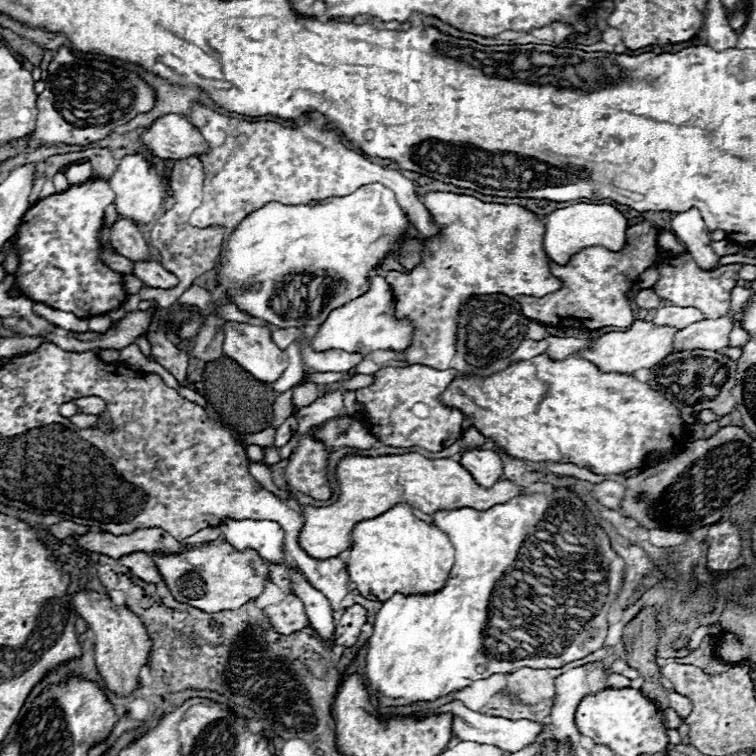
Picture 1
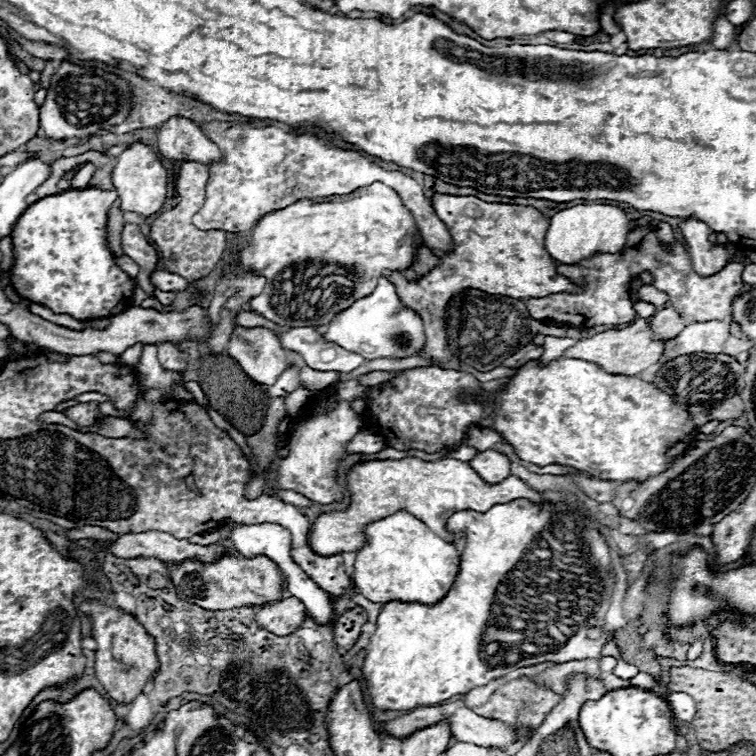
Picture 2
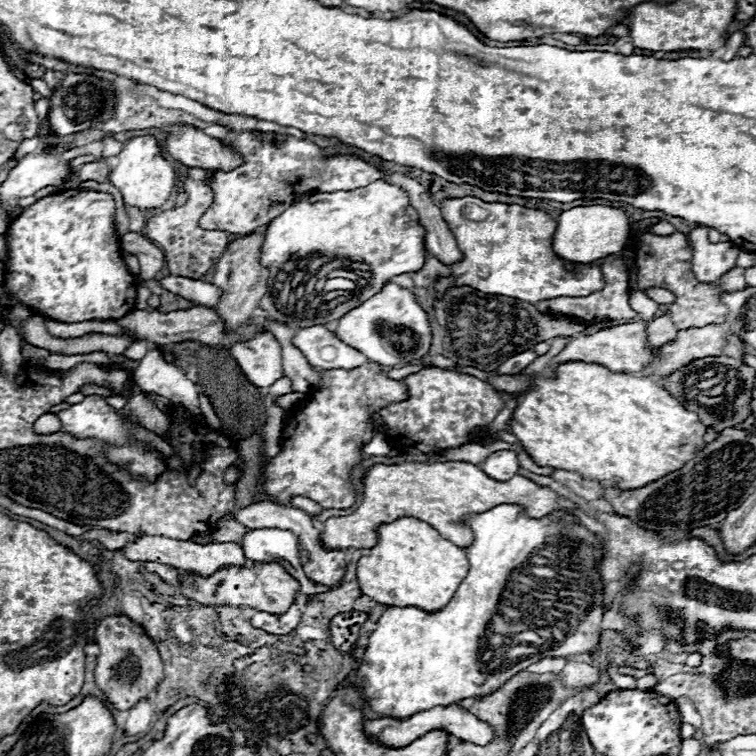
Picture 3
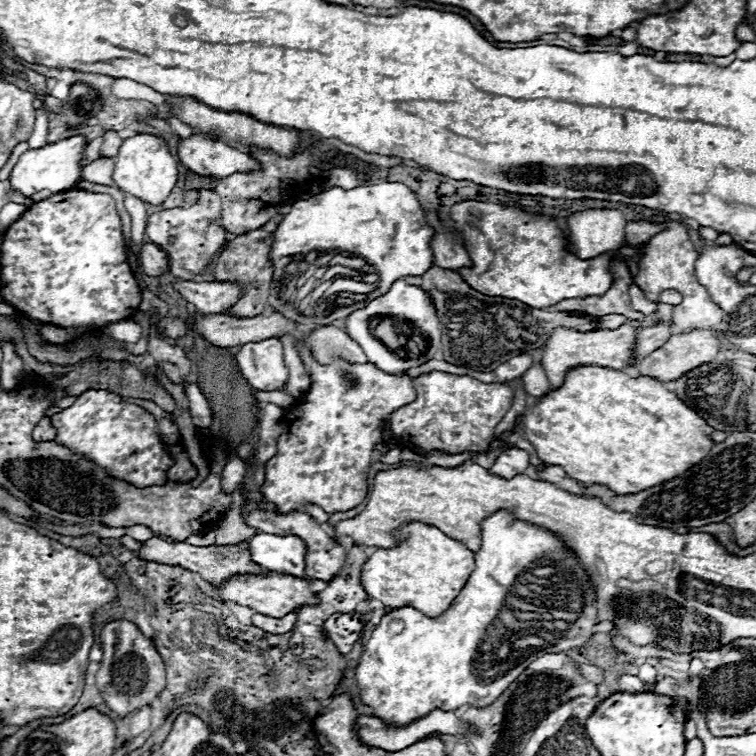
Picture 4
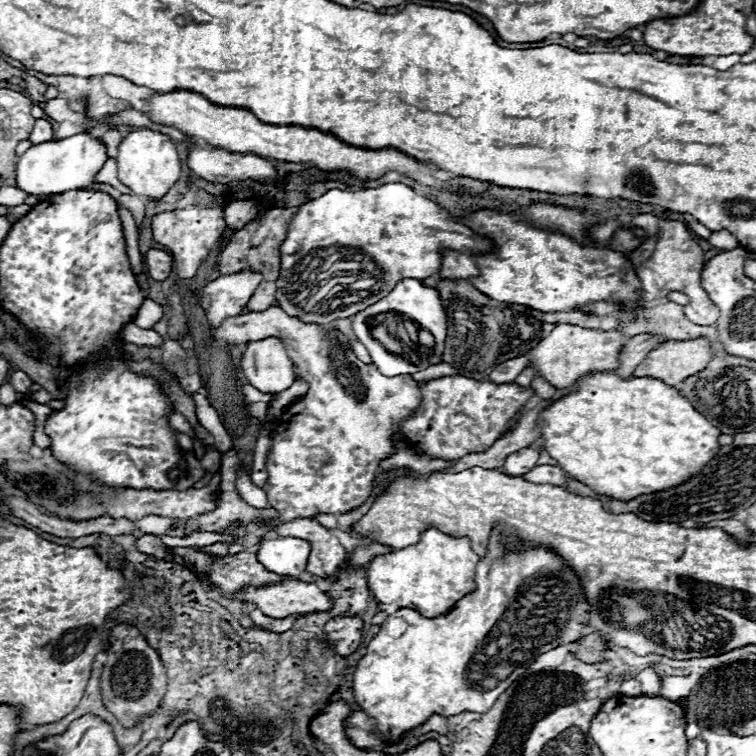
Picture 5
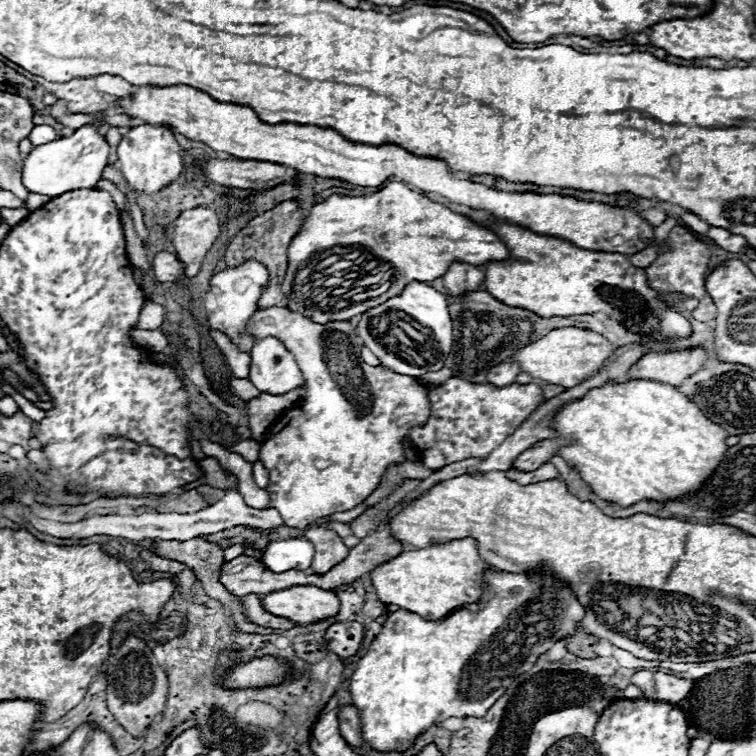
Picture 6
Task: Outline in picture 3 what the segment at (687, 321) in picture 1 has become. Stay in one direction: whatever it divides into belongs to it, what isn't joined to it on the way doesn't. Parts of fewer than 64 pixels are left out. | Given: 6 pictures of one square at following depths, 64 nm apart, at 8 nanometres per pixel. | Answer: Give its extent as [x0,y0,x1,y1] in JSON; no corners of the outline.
[646,314,678,348]

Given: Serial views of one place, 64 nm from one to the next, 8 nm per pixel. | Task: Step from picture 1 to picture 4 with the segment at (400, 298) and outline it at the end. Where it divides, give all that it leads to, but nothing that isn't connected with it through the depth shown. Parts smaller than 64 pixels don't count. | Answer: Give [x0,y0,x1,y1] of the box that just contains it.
[450,202,618,308]

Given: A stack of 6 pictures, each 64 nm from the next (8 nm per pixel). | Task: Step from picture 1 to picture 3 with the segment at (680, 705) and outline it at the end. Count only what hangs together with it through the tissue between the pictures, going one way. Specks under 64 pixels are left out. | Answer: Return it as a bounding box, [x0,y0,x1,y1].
[676,698,702,728]

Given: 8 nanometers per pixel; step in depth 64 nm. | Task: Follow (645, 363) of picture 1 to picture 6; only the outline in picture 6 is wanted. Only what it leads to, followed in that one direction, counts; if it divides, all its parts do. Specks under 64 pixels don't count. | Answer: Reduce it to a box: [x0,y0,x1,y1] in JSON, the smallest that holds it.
[512,328,612,388]

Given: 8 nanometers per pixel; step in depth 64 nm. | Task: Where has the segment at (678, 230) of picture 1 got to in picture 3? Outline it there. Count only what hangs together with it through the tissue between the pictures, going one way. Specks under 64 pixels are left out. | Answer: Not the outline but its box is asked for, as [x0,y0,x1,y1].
[690,226,740,284]

